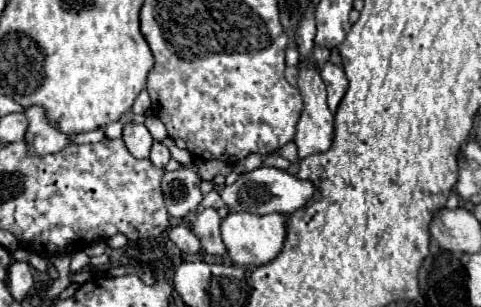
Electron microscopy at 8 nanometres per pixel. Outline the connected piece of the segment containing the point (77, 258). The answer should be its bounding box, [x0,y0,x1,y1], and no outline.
[70,251,90,273]

